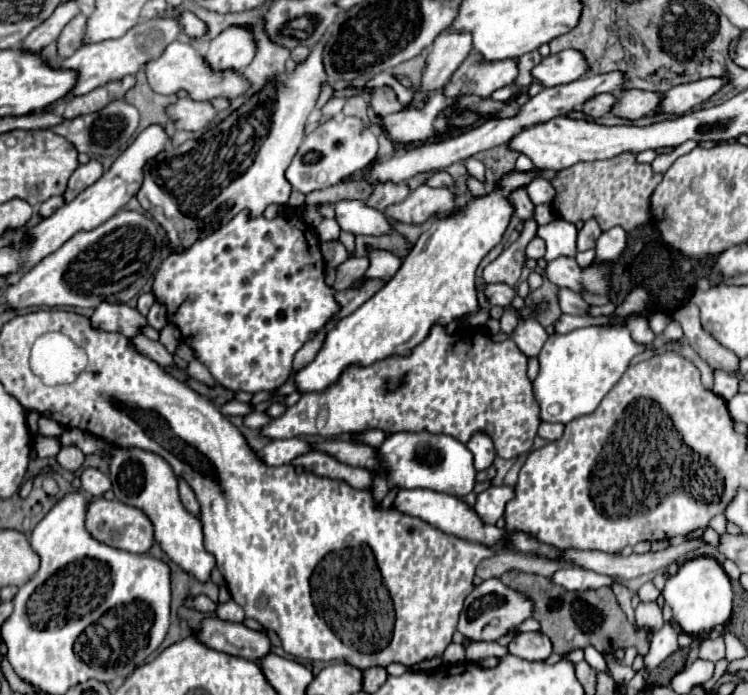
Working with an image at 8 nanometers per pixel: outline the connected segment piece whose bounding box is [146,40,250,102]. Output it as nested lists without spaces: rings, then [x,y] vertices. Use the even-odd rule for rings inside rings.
[[[186,40],[172,42],[160,58],[148,62],[146,76],[148,76],[150,88],[154,92],[176,94],[180,90],[186,90],[188,98],[196,100],[196,102],[202,102],[202,100],[208,102],[212,98],[234,100],[234,98],[246,94],[246,90],[250,88],[250,82],[244,74],[214,74],[214,70],[210,70],[210,66],[206,66],[206,62],[202,62],[202,54],[198,54],[196,48]]]

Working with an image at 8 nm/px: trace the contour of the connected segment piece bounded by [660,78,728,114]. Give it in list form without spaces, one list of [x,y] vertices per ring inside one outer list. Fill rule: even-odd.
[[[700,78],[698,82],[686,82],[682,86],[674,86],[664,94],[660,102],[660,112],[684,114],[694,106],[706,102],[710,96],[720,92],[722,86],[726,84],[728,78]]]

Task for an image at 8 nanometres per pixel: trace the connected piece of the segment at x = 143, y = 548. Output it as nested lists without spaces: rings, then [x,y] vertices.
[[[98,498],[98,500],[90,502],[88,512],[86,512],[86,528],[96,540],[100,540],[108,546],[120,548],[120,550],[136,552],[136,554],[150,552],[150,548],[154,544],[154,528],[152,528],[150,518],[146,518],[146,514],[142,510],[138,510],[134,506],[126,506],[124,502],[118,502],[118,500]]]

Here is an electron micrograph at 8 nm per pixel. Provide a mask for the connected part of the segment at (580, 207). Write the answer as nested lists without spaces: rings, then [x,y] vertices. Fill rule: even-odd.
[[[620,154],[608,160],[578,162],[552,176],[556,198],[552,200],[554,212],[576,224],[576,218],[586,222],[594,218],[602,232],[622,226],[626,232],[648,224],[650,218],[650,194],[654,186],[662,182],[662,174],[654,174],[650,164],[636,162],[634,154]]]

